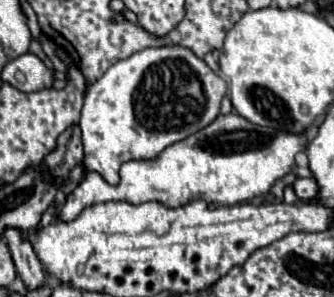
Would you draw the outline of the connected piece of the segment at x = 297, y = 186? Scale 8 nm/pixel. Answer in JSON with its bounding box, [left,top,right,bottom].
[293,178,317,202]

